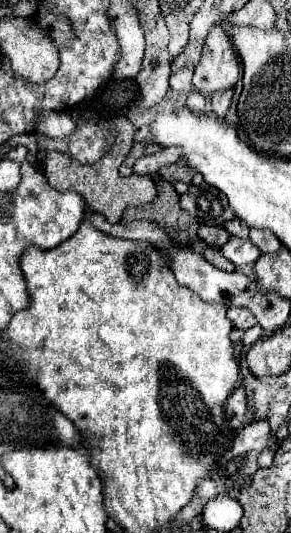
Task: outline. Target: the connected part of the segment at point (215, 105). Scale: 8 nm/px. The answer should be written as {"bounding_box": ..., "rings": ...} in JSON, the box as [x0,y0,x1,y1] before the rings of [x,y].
{"bounding_box":[212,90,232,118],"rings":[[[232,90],[216,92],[216,94],[212,96],[212,112],[214,112],[218,118],[224,118],[226,112],[228,112],[230,100],[232,100]]]}

